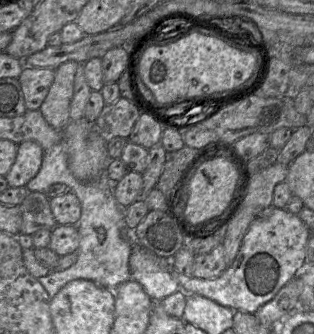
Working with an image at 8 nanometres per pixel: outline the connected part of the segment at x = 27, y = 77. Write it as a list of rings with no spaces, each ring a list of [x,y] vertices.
[[[24,66],[18,80],[25,98],[27,110],[39,110],[54,78],[55,69]]]

